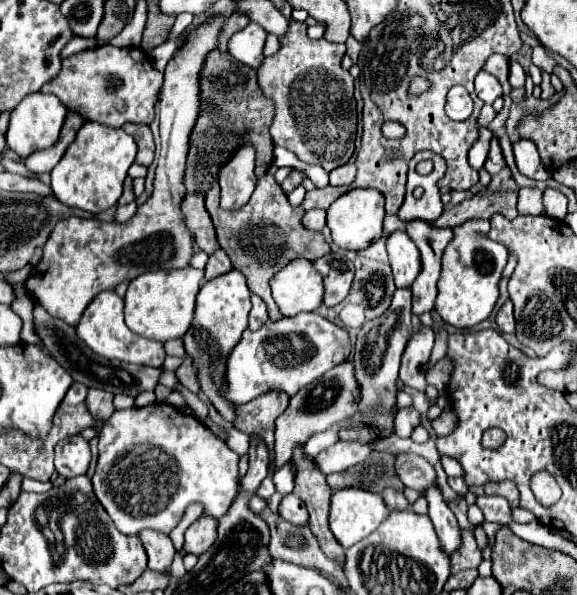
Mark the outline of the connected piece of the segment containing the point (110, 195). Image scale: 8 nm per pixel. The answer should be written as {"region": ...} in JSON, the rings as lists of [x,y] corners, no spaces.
{"region":[[[85,121],[79,129],[75,141],[69,145],[61,161],[51,171],[51,189],[55,197],[67,207],[77,207],[89,211],[93,215],[115,207],[121,193],[123,181],[127,177],[127,169],[133,165],[137,153],[137,145],[131,135],[123,129],[105,127],[101,123]]]}

